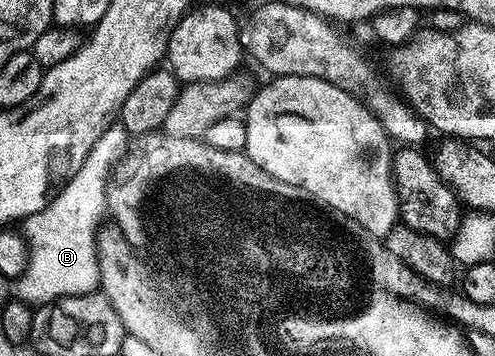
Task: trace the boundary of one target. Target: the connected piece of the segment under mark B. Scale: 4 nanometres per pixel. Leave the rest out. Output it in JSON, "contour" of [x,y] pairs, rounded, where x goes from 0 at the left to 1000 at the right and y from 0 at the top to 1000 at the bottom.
{"contour":[[[234,340],[216,357],[182,421],[164,475],[133,508],[95,581],[48,618],[46,660],[61,697],[59,742],[36,781],[32,831],[67,862],[111,848],[131,831],[182,829],[200,809],[202,756],[196,652],[214,612],[216,517],[230,469],[263,427],[265,382]]]}

